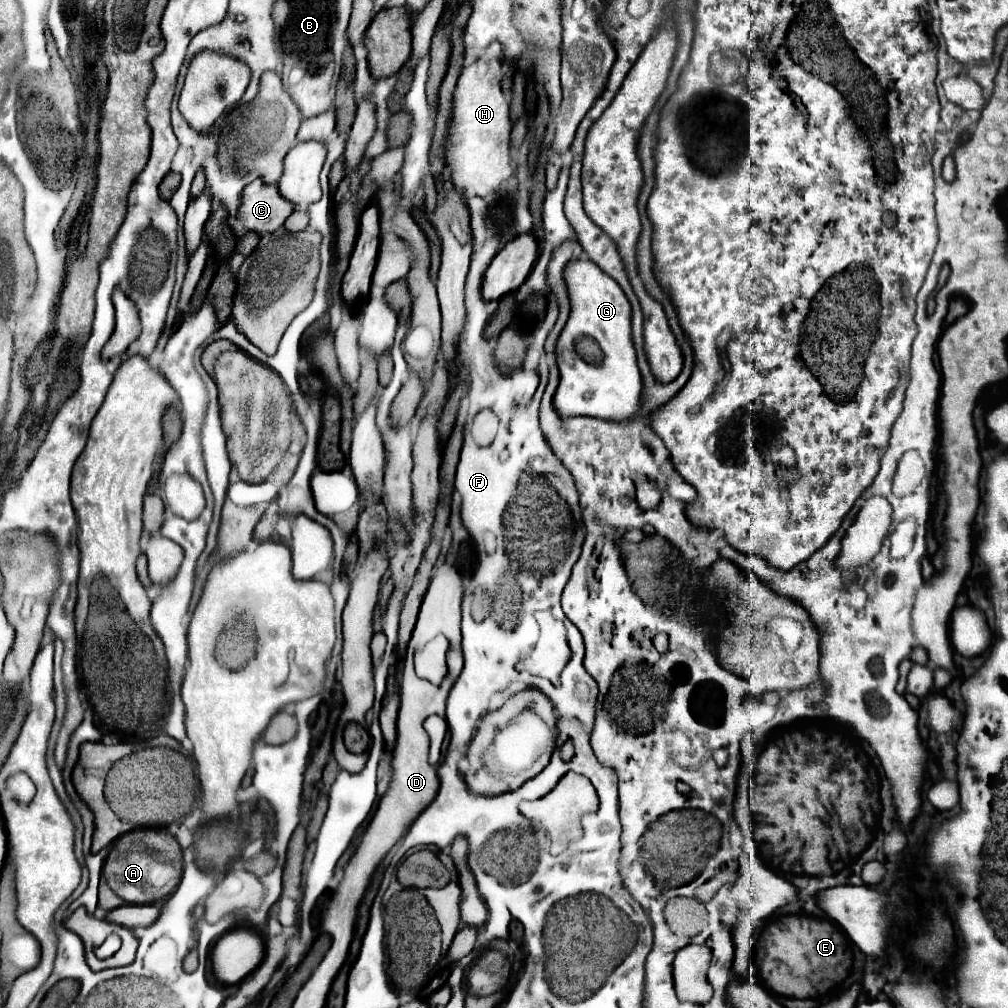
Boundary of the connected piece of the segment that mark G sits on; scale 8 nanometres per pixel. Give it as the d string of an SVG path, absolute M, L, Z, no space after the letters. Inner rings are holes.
M573 259L569 265L565 265L563 279L567 283L567 293L569 293L569 319L557 339L557 365L559 365L559 387L553 397L553 407L559 419L569 419L569 417L579 417L579 415L589 415L589 417L601 417L601 419L613 419L613 421L627 421L629 417L635 415L641 403L641 375L637 367L637 357L631 341L631 305L621 291L621 287L605 275L595 263L589 259ZM581 335L593 337L601 349L603 349L603 361L599 365L585 363L575 351L573 351L573 341Z

